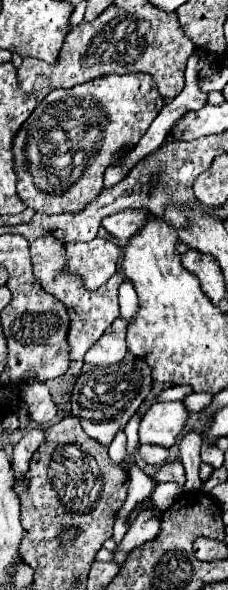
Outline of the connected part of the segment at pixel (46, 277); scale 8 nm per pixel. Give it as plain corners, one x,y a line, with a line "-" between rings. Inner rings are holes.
41,236
37,240
31,242
31,262
33,262
33,274
37,278
37,282
45,288
45,292
49,292
51,296
55,296
57,300
61,300
65,304
65,308
69,308
69,334
67,334
67,342
69,342
69,356
73,362
83,360
85,352
103,336
103,332
107,330
107,326
119,316
119,302
117,302
117,290
123,282
123,276
117,272
111,276
111,280
107,280
101,288
93,292
85,290
80,278
69,274
65,266
65,244
59,242
53,236

